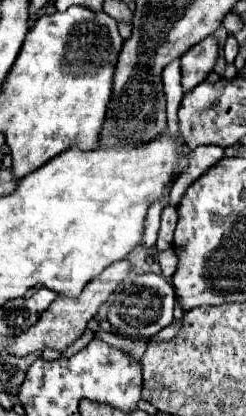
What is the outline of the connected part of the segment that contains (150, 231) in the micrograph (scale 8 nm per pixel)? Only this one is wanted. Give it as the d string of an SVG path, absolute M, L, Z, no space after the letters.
M167 194L161 202L155 202L151 208L149 208L149 214L147 214L147 220L145 220L145 236L143 236L143 246L155 246L155 240L157 240L157 232L159 232L159 216L161 216L161 210L167 206Z

